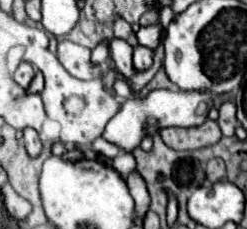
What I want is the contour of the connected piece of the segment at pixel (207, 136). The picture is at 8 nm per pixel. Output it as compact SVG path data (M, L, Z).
M211 119L193 129L161 129L159 135L171 149L201 149L215 145L223 137L219 125Z

